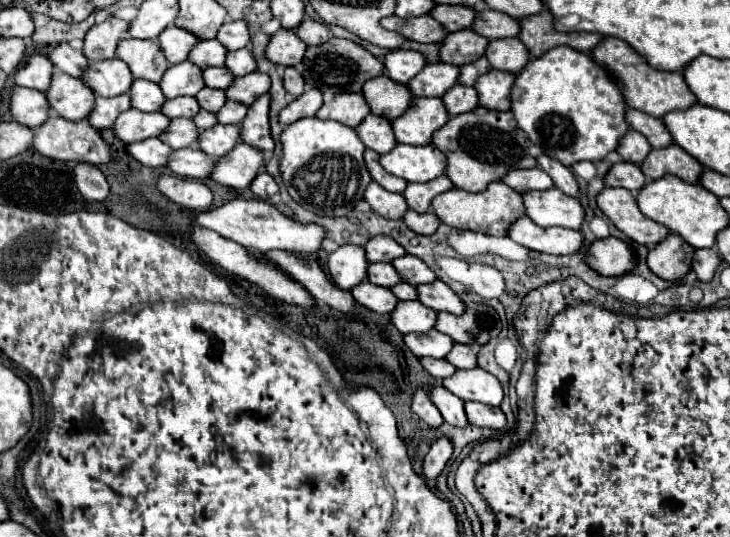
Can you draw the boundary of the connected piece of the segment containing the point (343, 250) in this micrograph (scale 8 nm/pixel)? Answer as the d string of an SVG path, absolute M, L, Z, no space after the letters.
M355 244L339 246L333 254L329 254L327 264L329 264L331 280L343 290L351 290L367 280L369 262L363 246L355 246Z

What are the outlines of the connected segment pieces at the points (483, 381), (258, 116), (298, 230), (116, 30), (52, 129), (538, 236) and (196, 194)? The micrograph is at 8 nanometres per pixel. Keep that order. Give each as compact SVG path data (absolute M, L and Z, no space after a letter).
M483 368L457 370L451 378L443 380L443 386L461 400L475 400L481 404L499 406L503 400L503 388L499 380Z
M265 92L249 106L249 112L241 122L241 140L263 150L267 156L273 154L275 148L271 128L269 128L269 104L271 98L269 92Z
M233 198L225 202L219 208L213 208L209 212L201 212L195 218L195 224L205 226L209 230L215 230L223 238L235 240L241 246L257 252L269 252L269 250L285 250L291 254L317 254L323 250L323 240L327 236L327 230L321 224L303 224L295 218L289 218L281 214L273 204L265 200L243 200L243 198Z
M107 16L103 22L97 22L89 28L85 36L83 54L89 60L107 60L115 58L115 50L119 40L123 40L129 32L129 22L117 16Z
M51 114L49 120L39 128L39 132L35 132L35 142L33 148L37 152L41 152L47 158L53 160L73 160L73 162L99 162L99 164L111 164L113 162L113 154L111 154L111 146L101 138L101 134L87 122L87 120L79 120L79 122L71 122L65 118L59 118L57 114Z
M523 216L509 228L509 238L527 246L529 250L545 252L545 254L577 254L583 248L583 234L579 230L551 226L541 228L531 218Z
M163 174L157 180L157 188L175 204L181 208L191 208L191 210L207 210L213 202L213 194L207 188L207 184L191 178L181 178L181 176L171 176Z

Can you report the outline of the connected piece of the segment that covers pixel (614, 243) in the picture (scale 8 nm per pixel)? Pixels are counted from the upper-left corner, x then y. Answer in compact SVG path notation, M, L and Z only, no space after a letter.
M619 238L595 240L587 250L587 264L603 276L623 276L635 270L637 262L627 242Z

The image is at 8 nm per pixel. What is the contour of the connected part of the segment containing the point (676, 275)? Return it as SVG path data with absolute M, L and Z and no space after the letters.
M669 234L647 256L649 268L663 280L675 282L691 272L695 248L687 246L679 234Z

